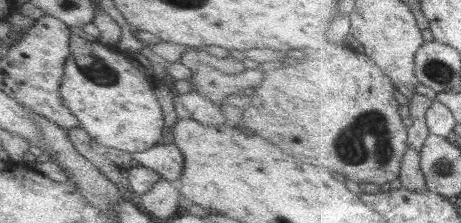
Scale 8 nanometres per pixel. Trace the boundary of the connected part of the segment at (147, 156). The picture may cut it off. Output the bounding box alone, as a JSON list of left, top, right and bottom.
[132,144,183,184]

